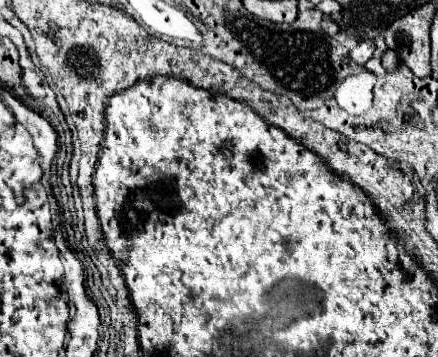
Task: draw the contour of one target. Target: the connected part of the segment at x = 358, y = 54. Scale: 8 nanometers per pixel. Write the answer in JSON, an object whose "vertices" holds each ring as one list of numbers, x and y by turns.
{"vertices":[[363,40,363,42,359,42,359,44,351,50,351,60,353,60,355,64,363,66,363,64,373,56,373,52,375,52,373,40]]}

